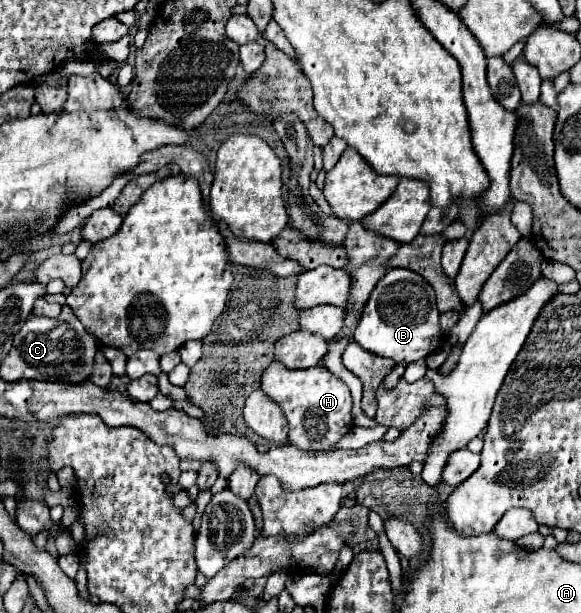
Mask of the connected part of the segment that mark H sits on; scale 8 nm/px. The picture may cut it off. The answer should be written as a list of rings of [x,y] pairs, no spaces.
[[[273,362],[261,380],[261,390],[271,402],[275,402],[289,426],[289,444],[303,452],[333,452],[339,440],[353,430],[353,400],[349,388],[323,366],[309,370],[289,370],[283,364]]]

